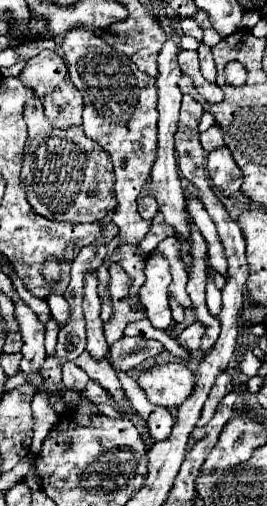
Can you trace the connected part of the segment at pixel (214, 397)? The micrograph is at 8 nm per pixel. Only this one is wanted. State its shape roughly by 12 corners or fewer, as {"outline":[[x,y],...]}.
{"outline":[[228,372],[216,376],[198,426],[206,426],[220,400],[232,392]]}

